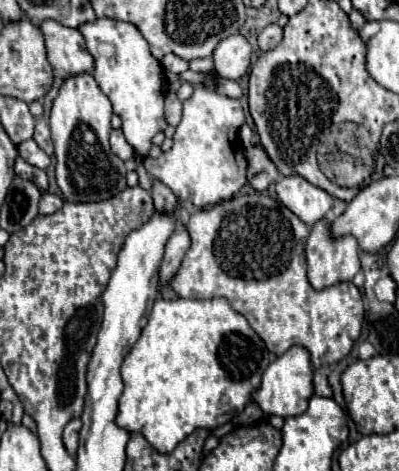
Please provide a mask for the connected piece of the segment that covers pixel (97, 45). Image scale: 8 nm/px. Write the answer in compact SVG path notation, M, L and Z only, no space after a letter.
M96 19L80 25L80 33L84 35L88 53L94 57L92 77L96 79L102 93L110 99L114 113L122 119L122 131L126 141L142 155L148 155L152 147L152 137L158 131L164 131L168 123L164 121L164 71L158 59L152 57L148 43L136 25L116 19Z

